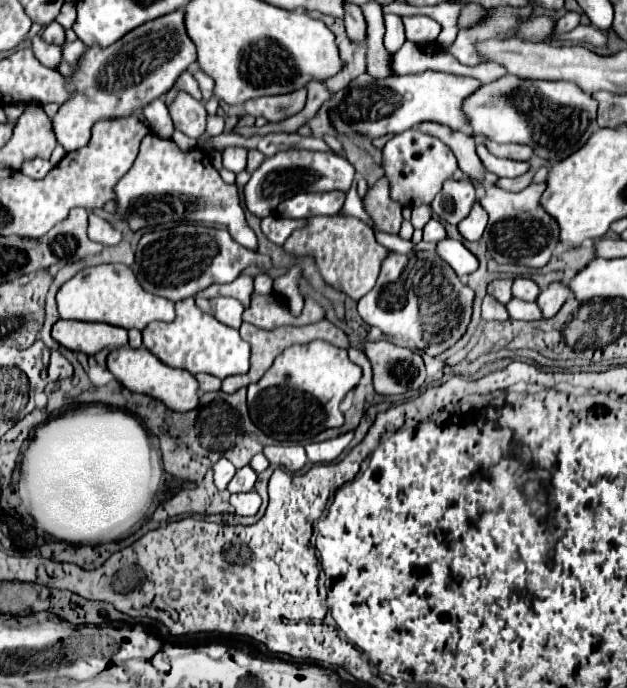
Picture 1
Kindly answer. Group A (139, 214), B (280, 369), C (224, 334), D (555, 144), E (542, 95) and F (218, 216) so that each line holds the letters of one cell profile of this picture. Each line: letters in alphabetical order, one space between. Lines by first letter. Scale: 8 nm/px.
A F
B
C
D E

